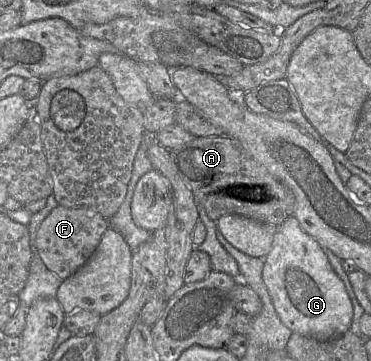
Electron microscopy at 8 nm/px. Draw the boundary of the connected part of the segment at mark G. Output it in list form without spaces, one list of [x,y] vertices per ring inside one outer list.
[[[289,216],[278,226],[272,249],[264,258],[262,277],[280,320],[293,333],[331,340],[351,329],[353,305],[344,283],[332,268],[322,246],[302,229],[294,216]]]

